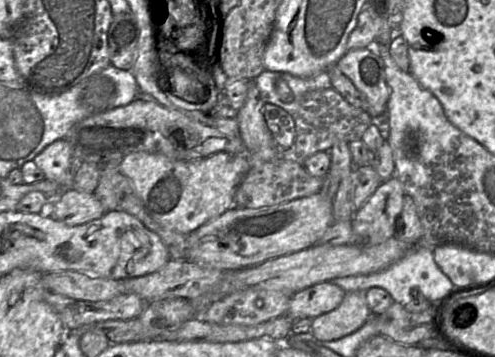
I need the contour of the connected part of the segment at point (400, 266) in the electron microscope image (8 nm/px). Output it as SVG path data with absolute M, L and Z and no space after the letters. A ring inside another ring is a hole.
M426 245L416 246L403 258L378 272L335 278L332 282L341 287L345 292L356 290L366 291L371 287L380 287L388 291L395 302L402 305L413 298L413 289L417 289L427 300L434 304L454 287L449 277L435 263L433 248Z

